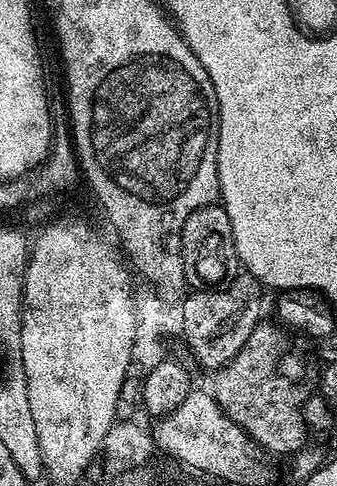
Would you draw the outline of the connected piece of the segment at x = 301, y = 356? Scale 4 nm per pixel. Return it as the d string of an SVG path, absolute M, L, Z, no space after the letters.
M260 321L235 358L213 375L212 393L222 411L240 424L257 446L271 455L291 456L307 445L302 405L315 393L320 370L314 367L315 359L312 354L310 359L301 337L291 337L281 325L271 322Z

